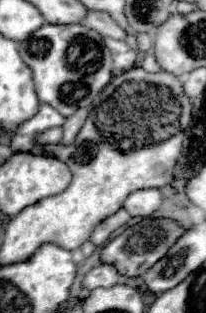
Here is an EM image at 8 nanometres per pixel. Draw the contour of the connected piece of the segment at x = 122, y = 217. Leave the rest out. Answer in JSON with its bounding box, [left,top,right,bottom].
[91,209,131,247]

